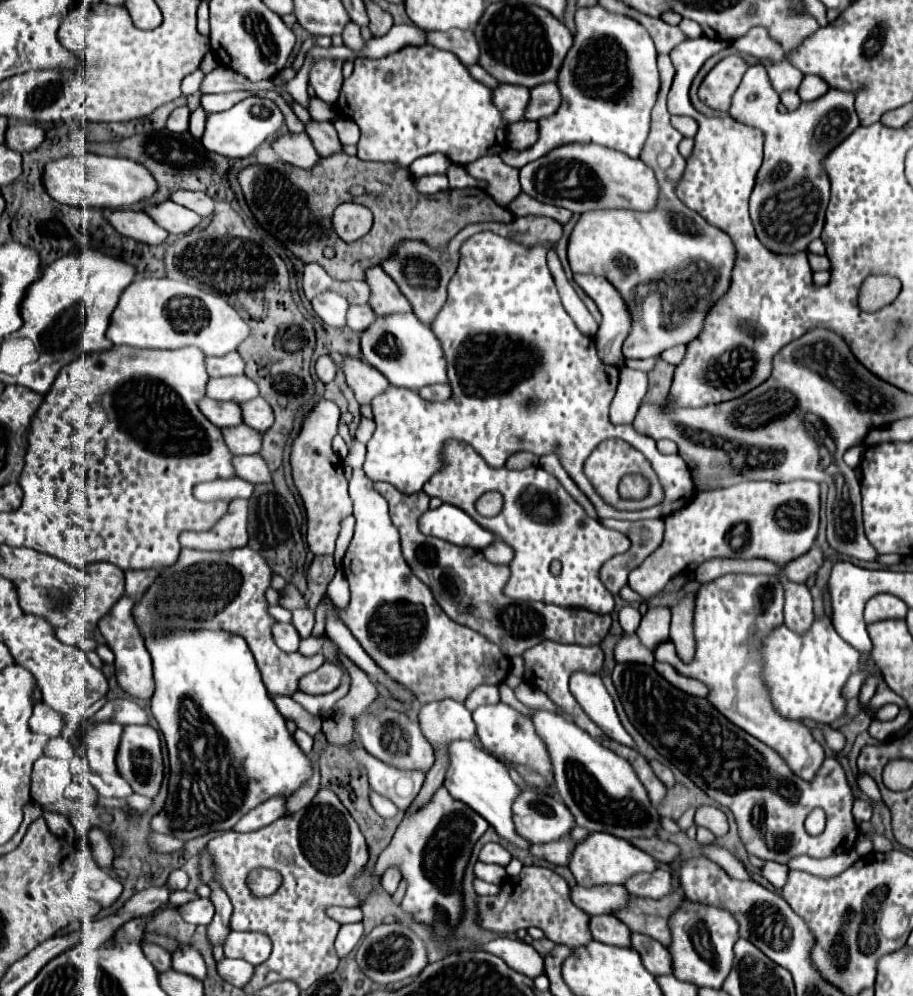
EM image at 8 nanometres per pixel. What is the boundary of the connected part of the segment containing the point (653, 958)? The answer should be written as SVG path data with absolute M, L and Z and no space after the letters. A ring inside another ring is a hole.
M633 934L633 948L643 956L643 964L645 968L655 974L655 976L665 976L671 974L673 968L673 960L669 950L659 944L657 940L651 940L651 936L643 936L643 934Z

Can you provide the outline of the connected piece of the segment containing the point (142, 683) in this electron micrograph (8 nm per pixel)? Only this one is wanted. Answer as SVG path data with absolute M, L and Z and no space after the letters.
M123 596L111 610L107 616L101 618L99 622L99 630L103 634L103 638L107 640L109 648L113 650L115 654L115 670L117 670L117 682L119 686L135 696L135 698L143 698L143 700L149 700L151 694L153 694L153 672L151 672L151 656L143 644L143 638L139 634L139 628L133 620L133 610L135 602L129 598L129 596Z

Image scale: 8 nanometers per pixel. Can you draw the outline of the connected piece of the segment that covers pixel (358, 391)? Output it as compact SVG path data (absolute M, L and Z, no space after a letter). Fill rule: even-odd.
M347 358L343 370L345 370L347 384L353 388L359 404L371 406L373 398L383 394L391 386L389 380L379 370L375 370L373 366L365 364L359 358Z

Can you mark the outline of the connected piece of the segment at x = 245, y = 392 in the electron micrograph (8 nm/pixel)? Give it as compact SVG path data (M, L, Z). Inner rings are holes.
M247 376L211 378L207 384L207 396L213 400L229 400L235 404L243 404L259 396L259 386Z

